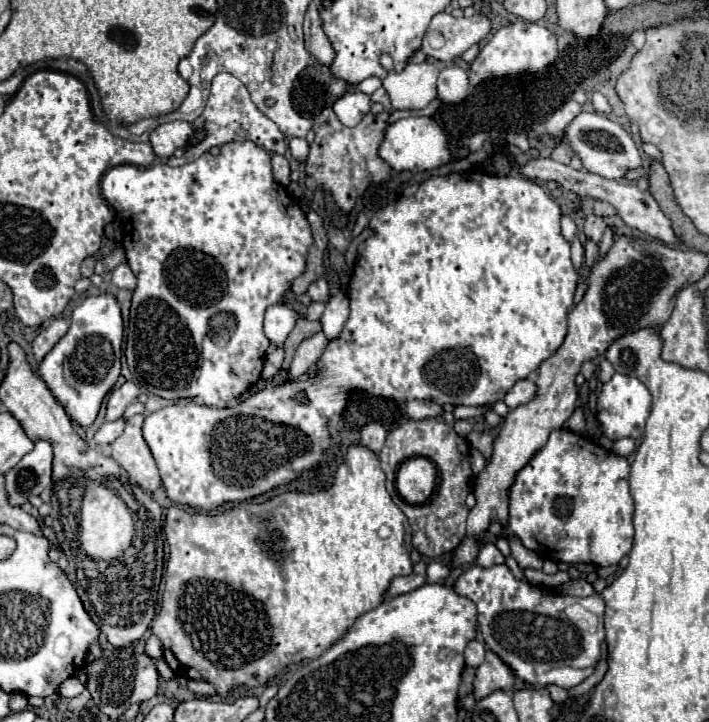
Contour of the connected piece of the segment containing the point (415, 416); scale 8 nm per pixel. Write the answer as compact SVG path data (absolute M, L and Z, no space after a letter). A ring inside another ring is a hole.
M431 400L405 402L405 412L411 420L425 420L425 418L441 418L443 416L443 408Z

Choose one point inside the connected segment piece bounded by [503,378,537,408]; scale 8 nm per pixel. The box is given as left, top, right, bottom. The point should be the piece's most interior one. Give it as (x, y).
(523, 391)

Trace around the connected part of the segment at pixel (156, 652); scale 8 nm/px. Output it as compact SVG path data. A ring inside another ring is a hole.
M151 634L151 638L147 640L147 646L145 646L145 654L147 654L149 658L153 658L153 660L157 660L157 658L163 656L163 652L161 652L161 642L157 640L157 636Z

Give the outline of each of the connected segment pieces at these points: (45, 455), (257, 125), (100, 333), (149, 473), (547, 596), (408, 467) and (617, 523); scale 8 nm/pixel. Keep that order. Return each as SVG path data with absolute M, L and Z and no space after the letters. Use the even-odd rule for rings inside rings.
M39 440L35 448L25 454L13 470L5 474L9 500L21 506L31 494L41 494L47 486L51 486L51 464L53 446L47 440Z
M217 74L217 78L213 78L207 106L205 106L203 114L193 124L195 124L195 128L205 130L205 138L199 144L187 148L181 158L171 156L167 160L169 166L183 166L187 162L197 160L209 148L213 148L213 146L225 146L229 142L245 142L245 140L251 140L251 142L259 144L261 148L265 148L271 154L285 154L289 150L289 146L285 142L285 136L279 132L279 128L267 116L263 116L257 110L257 106L249 98L249 92L245 90L245 86L237 78L233 78L231 74Z
M113 294L87 296L77 308L79 310L73 310L71 314L69 332L39 364L39 374L69 418L81 426L89 426L97 416L105 394L119 378L123 318L117 296Z
M137 414L131 420L127 420L123 434L111 444L111 456L125 468L133 484L139 484L147 492L155 492L161 486L161 478L155 458L141 434L143 420L143 414Z
M505 564L481 568L473 566L459 576L455 582L455 592L473 600L479 612L479 628L483 632L485 644L503 658L515 672L519 680L533 686L561 686L575 688L587 676L593 674L599 662L599 646L605 640L603 622L593 622L587 626L575 624L567 618L567 606L579 604L593 618L603 618L605 602L599 594L591 594L587 598L563 596L549 590L541 590L537 586L519 582L513 578ZM507 614L517 614L515 622L501 624L501 618Z
M424 457L405 460L397 472L397 490L409 504L425 504L437 488L437 468Z
M553 430L547 444L535 452L535 456L523 466L515 482L509 486L509 518L501 534L483 532L479 536L479 546L487 542L497 542L501 536L515 536L523 546L535 552L543 560L567 562L567 564L597 564L613 566L629 554L633 546L633 498L629 494L629 462L617 456L591 438L575 434L571 430Z

